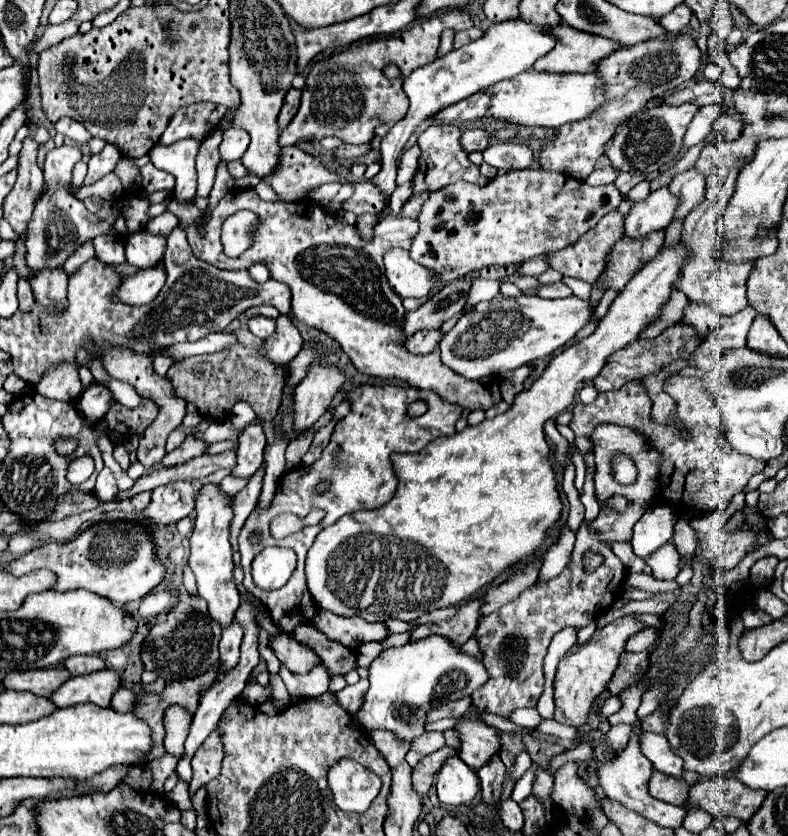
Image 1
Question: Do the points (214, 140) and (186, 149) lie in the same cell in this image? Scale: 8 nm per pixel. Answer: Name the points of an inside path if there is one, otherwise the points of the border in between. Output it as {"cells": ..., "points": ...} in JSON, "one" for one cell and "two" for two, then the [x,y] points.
{"cells":"two","points":[[196,195],[197,173],[195,166],[197,152],[199,151],[199,146],[201,146],[202,141]]}

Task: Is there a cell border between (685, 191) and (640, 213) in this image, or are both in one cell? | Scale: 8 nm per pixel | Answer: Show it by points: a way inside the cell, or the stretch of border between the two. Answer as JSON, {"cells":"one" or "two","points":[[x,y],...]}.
{"cells":"two","points":[[668,186],[669,192],[671,192],[673,196],[676,196],[676,199],[678,199],[678,206],[674,209],[672,221]]}

